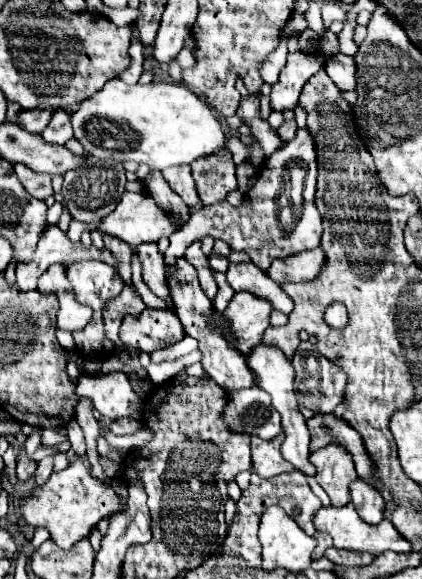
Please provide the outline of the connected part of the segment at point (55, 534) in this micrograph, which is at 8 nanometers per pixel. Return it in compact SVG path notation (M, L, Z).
M73 418L66 429L71 448L79 454L79 458L73 464L69 464L65 470L53 472L43 486L35 486L27 496L21 498L23 520L33 528L47 528L51 540L63 550L69 550L77 540L87 538L89 530L97 526L101 518L125 508L125 504L115 496L115 492L109 486L91 476L91 464L86 456L85 436L77 420Z

